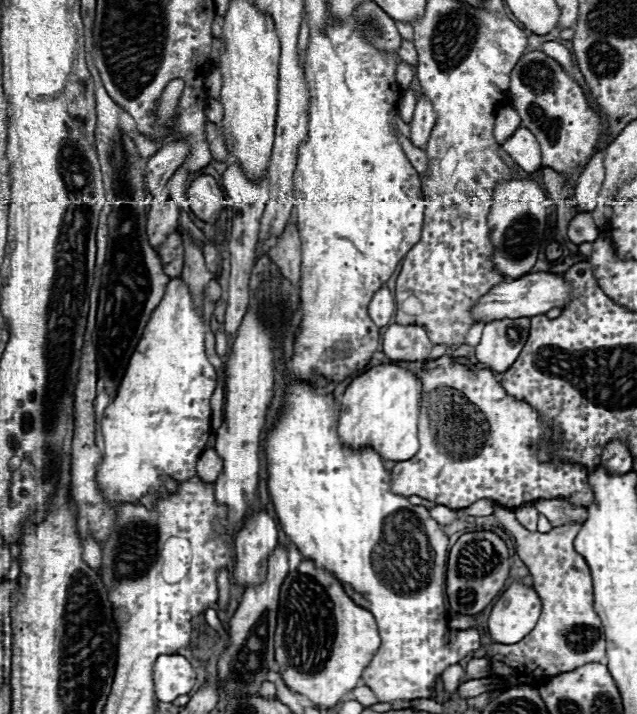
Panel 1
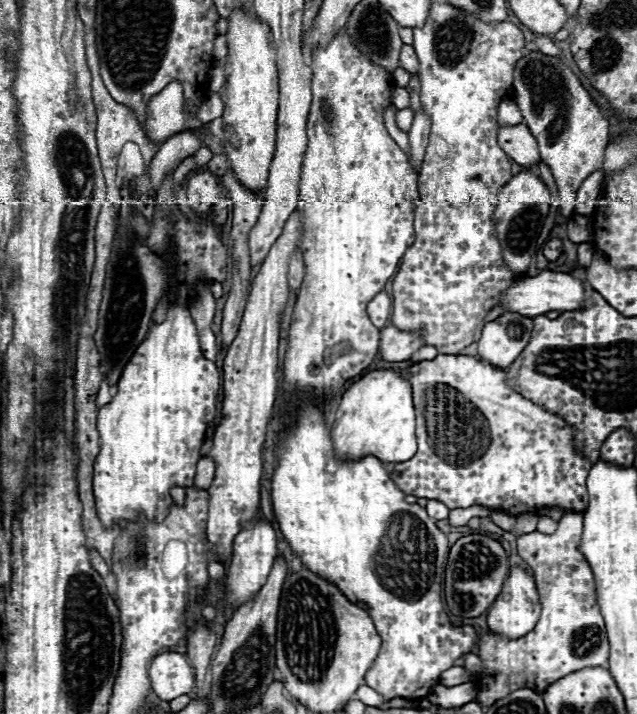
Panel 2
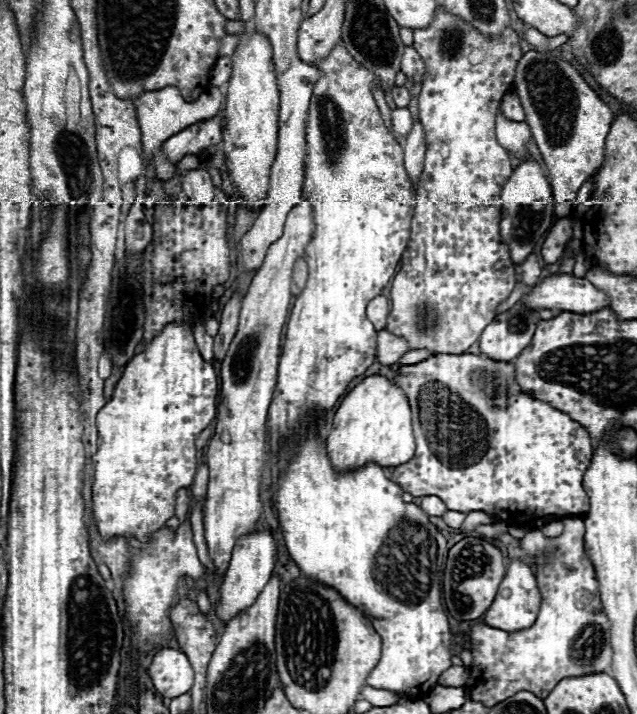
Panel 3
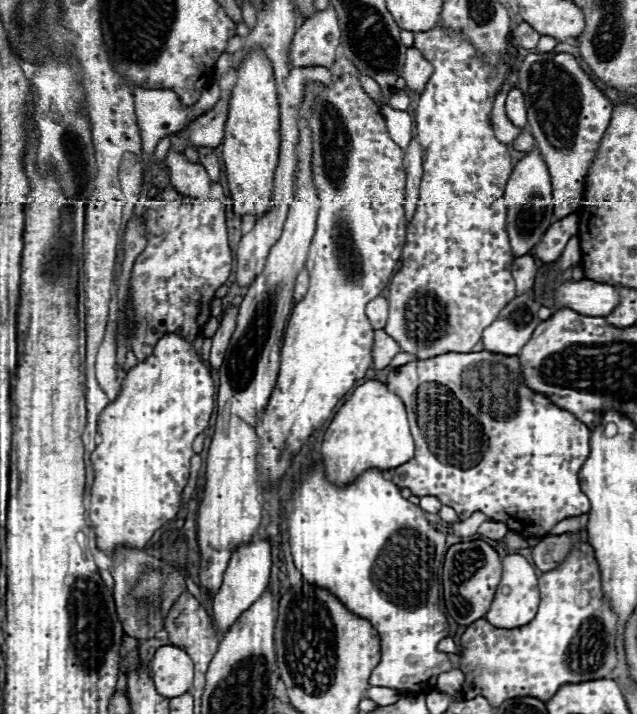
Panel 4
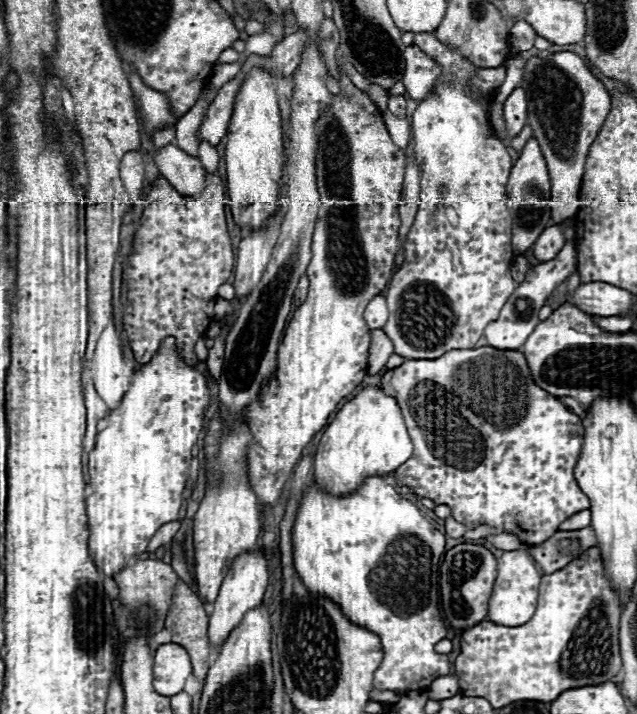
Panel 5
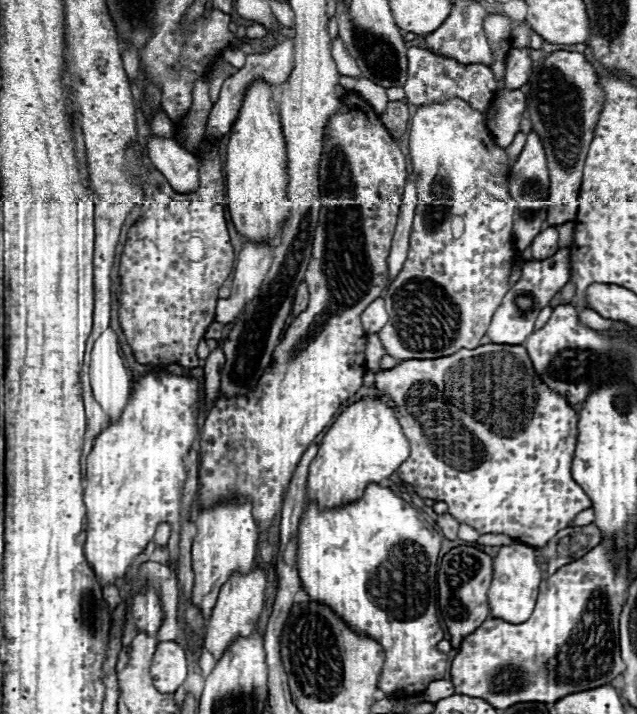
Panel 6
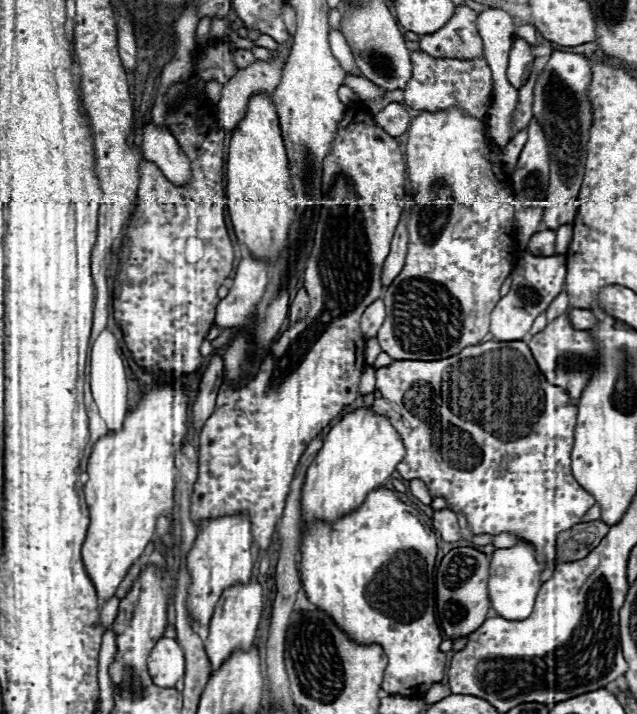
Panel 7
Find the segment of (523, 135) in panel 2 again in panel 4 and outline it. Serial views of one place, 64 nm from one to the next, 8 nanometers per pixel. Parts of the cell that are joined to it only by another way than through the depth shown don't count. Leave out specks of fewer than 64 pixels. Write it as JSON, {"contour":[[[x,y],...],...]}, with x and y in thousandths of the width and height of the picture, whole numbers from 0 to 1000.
{"contour":[[[810,101],[801,104],[801,109],[794,112],[794,120],[788,120],[779,143],[776,143],[776,154],[772,154],[772,174],[776,174],[776,182],[779,182],[779,193],[794,202],[794,204],[804,204],[807,196],[819,188],[819,179],[807,176],[797,165],[794,165],[794,157],[791,157],[791,143],[794,143],[794,132],[807,123],[810,118]]]}

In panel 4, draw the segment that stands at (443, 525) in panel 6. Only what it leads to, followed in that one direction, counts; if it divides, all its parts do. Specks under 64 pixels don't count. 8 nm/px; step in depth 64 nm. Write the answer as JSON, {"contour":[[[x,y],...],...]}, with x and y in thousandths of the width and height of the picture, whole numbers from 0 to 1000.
{"contour":[[[741,720],[738,725],[732,725],[732,728],[725,728],[725,731],[706,734],[706,739],[710,739],[710,745],[713,745],[716,751],[735,754],[735,751],[747,748],[747,739],[750,739],[757,731],[763,731],[763,728],[766,728],[766,725],[763,725],[760,720]]]}

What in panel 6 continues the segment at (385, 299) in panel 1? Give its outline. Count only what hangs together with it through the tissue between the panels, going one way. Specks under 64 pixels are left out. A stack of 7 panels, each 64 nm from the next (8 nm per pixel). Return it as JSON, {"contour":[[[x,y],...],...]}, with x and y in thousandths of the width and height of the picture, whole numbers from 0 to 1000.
{"contour":[[[590,417],[568,440],[568,457],[575,462],[575,468],[587,468],[593,465],[603,454],[609,451],[609,437],[603,431],[603,420]]]}

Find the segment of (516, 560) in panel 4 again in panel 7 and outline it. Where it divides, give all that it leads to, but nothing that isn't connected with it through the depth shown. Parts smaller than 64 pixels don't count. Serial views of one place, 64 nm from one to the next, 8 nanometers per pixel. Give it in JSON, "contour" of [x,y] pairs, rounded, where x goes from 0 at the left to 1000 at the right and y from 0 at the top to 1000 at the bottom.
{"contour":[[[810,762],[801,768],[782,768],[769,782],[769,812],[766,812],[766,832],[779,860],[794,868],[826,868],[835,860],[841,832],[851,821],[848,804],[851,796],[841,787],[838,770],[832,765]]]}

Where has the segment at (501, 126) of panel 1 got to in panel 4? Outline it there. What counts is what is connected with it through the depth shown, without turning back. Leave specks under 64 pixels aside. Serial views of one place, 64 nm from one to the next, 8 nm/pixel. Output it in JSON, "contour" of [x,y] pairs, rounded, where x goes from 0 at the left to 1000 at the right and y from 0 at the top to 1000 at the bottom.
{"contour":[[[801,126],[794,137],[794,162],[810,174],[810,176],[826,176],[826,151],[823,151],[823,137],[816,126]]]}

